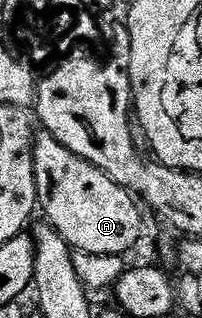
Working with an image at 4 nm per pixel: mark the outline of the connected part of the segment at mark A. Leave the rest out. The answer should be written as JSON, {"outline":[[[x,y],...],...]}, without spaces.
{"outline":[[[46,131],[35,134],[35,150],[33,151],[33,175],[37,183],[37,205],[44,213],[46,224],[51,225],[60,233],[72,250],[93,255],[109,255],[118,258],[135,246],[144,232],[143,217],[139,214],[136,198],[122,189],[109,175],[105,175],[97,167],[93,167],[85,159],[73,155],[69,147],[57,143],[53,135]]]}

